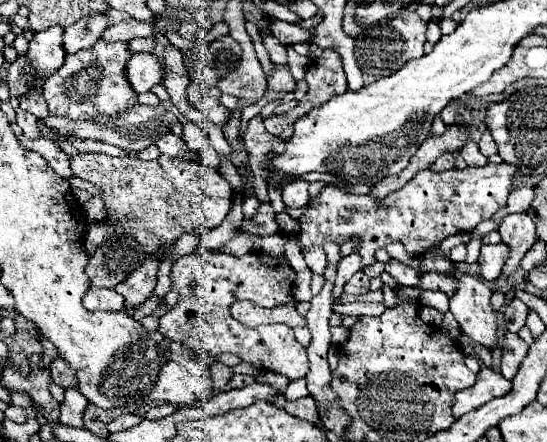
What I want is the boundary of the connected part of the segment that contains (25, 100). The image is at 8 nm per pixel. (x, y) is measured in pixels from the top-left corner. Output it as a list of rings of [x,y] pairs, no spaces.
[[[33,90],[25,96],[19,98],[19,106],[27,112],[31,112],[33,116],[37,118],[47,118],[49,116],[49,110],[47,110],[47,104],[43,102],[43,96],[41,96],[41,90]]]

